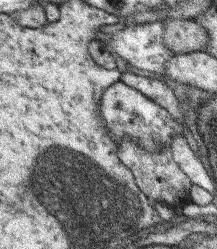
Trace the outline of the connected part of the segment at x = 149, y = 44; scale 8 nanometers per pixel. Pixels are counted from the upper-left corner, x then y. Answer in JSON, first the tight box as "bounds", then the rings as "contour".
{"bounds":[107,21,174,75],"contour":[[[154,21],[149,23],[131,23],[120,31],[112,34],[107,42],[107,48],[117,54],[132,67],[162,75],[164,65],[174,56],[166,46],[163,46],[162,31],[164,23]]]}

